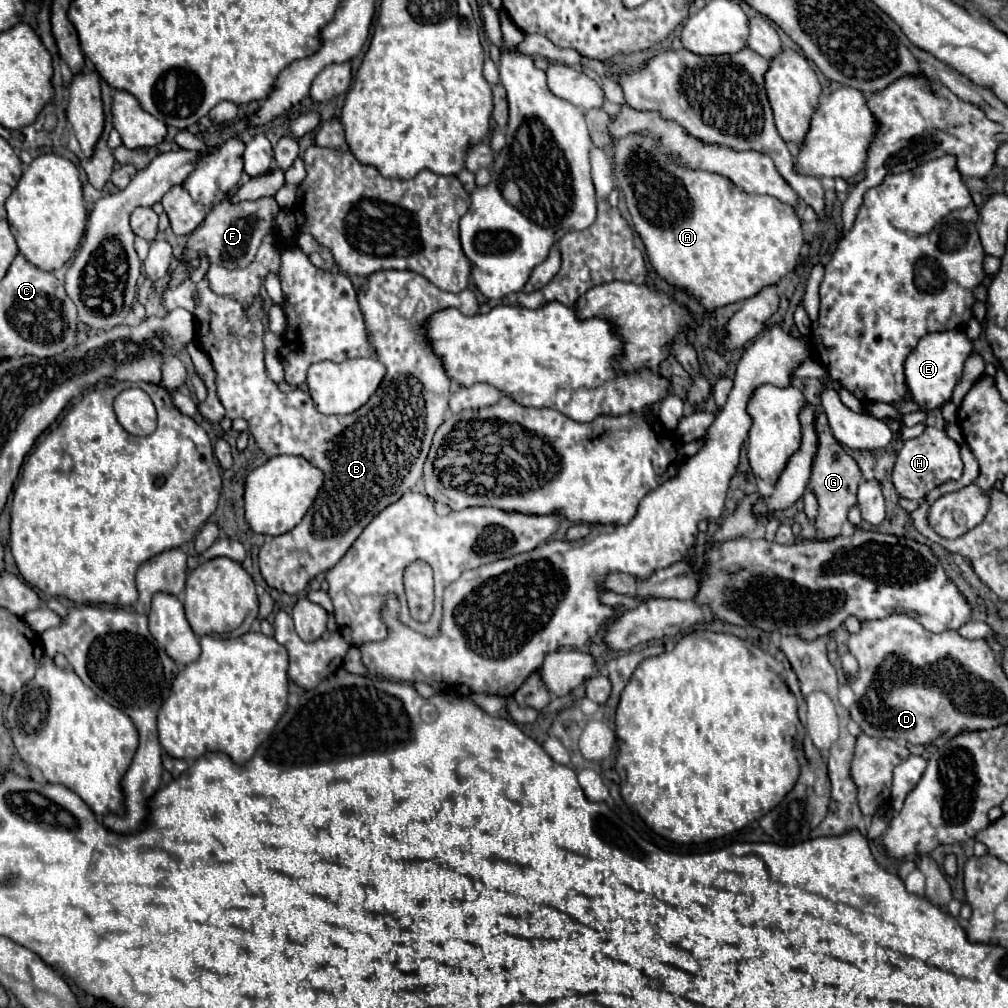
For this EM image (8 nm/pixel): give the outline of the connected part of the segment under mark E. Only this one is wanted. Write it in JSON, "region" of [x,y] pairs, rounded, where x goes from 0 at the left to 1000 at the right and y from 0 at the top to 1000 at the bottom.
{"region":[[[938,327],[927,329],[913,335],[907,349],[899,355],[899,381],[903,385],[903,393],[913,401],[915,407],[927,407],[938,401],[944,395],[944,387],[954,373],[954,365],[958,355],[964,351],[966,341],[954,327]]]}

